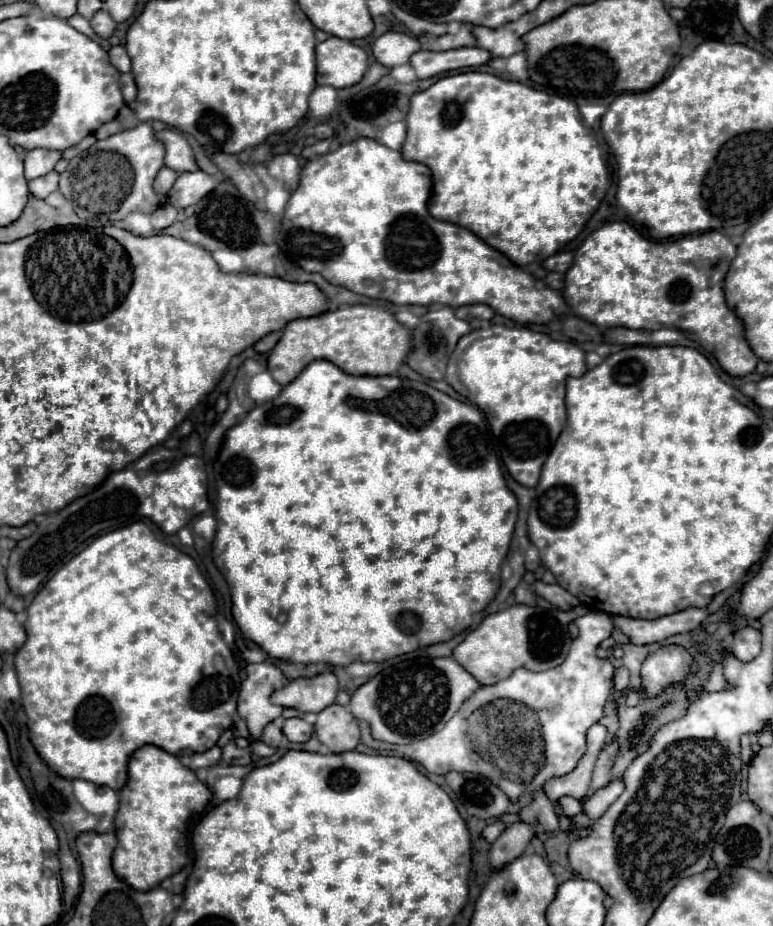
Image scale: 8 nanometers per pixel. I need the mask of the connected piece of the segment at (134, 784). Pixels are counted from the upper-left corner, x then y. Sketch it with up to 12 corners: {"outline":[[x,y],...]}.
{"outline":[[156,745],[132,753],[112,857],[150,891],[186,863],[212,793]]}

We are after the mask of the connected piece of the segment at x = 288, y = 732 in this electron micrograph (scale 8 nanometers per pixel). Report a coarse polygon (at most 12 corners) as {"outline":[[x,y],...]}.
{"outline":[[300,717],[286,719],[282,733],[292,743],[310,739],[314,727]]}

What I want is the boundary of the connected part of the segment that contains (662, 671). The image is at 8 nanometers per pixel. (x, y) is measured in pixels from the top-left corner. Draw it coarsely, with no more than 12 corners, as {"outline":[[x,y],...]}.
{"outline":[[668,645],[642,665],[642,689],[682,683],[692,657]]}

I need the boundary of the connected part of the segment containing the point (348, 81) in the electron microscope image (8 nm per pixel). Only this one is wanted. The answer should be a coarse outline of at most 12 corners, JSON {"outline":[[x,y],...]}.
{"outline":[[348,39],[316,45],[316,83],[362,81],[368,55]]}

